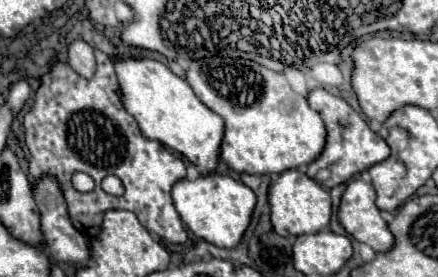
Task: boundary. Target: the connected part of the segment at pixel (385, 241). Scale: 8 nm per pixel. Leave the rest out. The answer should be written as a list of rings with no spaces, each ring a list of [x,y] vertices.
[[[364,180],[348,184],[338,210],[340,222],[358,242],[368,244],[374,252],[388,252],[394,246],[394,236],[376,208],[376,190]]]

